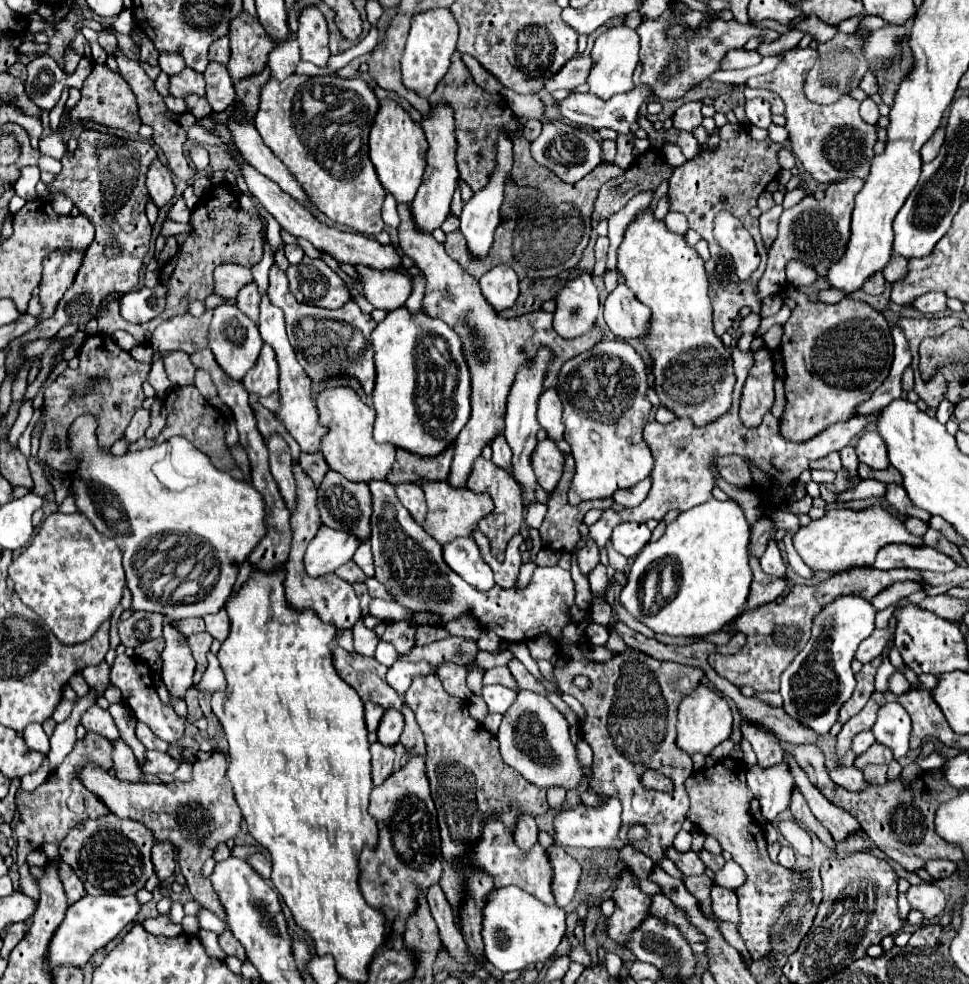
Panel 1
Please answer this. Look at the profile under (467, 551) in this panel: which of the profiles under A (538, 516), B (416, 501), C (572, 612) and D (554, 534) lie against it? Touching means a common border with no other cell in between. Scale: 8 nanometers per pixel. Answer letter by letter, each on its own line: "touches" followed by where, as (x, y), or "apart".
A: apart
B: apart
C: touches (461, 576)
D: apart

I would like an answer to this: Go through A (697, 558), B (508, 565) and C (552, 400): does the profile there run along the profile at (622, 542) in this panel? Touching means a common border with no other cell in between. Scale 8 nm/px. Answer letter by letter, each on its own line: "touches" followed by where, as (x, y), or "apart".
A: touches (643, 547)
B: apart
C: apart

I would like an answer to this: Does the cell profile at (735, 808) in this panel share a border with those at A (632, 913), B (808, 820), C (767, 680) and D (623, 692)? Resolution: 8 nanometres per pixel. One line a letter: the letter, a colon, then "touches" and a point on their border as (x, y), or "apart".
A: apart
B: apart
C: apart
D: touches (686, 795)

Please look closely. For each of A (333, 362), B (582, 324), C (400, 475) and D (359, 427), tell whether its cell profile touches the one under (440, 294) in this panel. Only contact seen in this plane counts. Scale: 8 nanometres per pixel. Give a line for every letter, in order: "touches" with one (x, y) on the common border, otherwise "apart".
A: apart
B: touches (569, 338)
C: touches (451, 460)
D: apart

